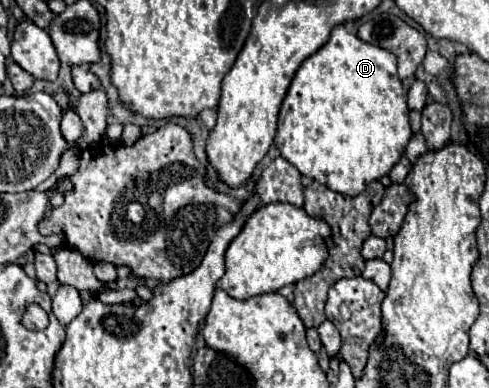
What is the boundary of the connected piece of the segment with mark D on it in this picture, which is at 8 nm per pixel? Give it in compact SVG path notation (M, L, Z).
M335 25L329 41L297 69L287 97L283 99L275 147L293 163L301 175L349 197L359 195L367 183L381 179L399 161L411 139L407 97L397 77L397 59L391 51L365 43L345 25Z

